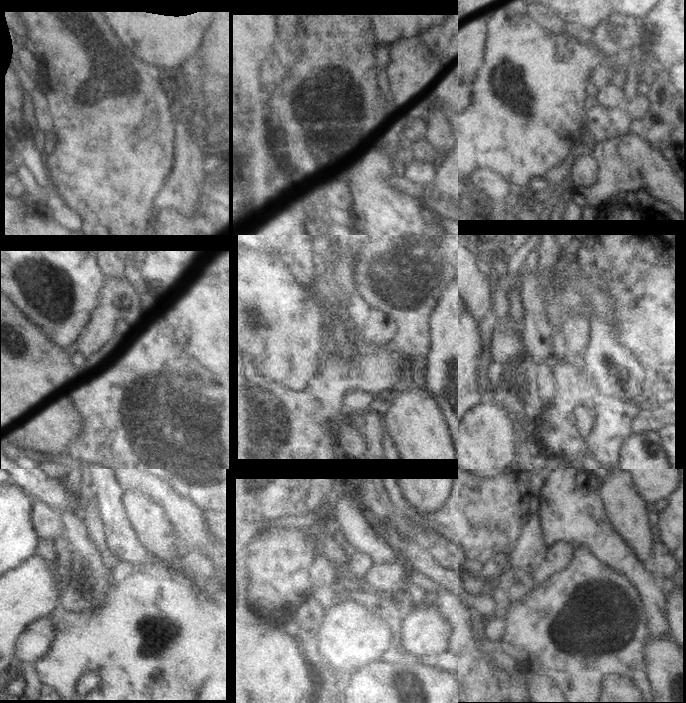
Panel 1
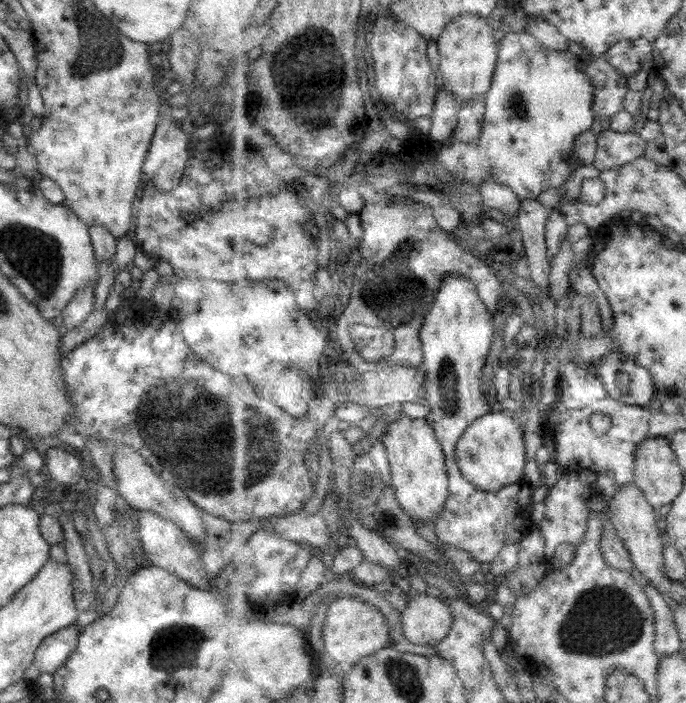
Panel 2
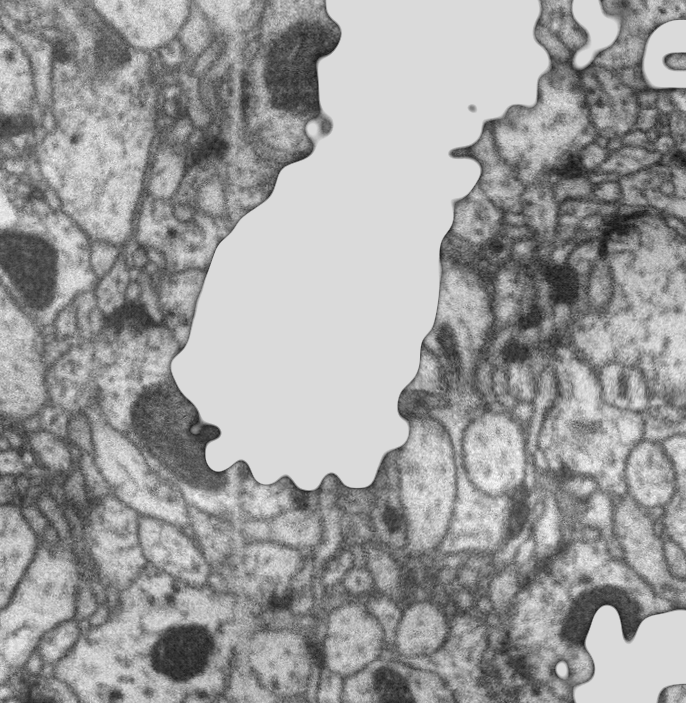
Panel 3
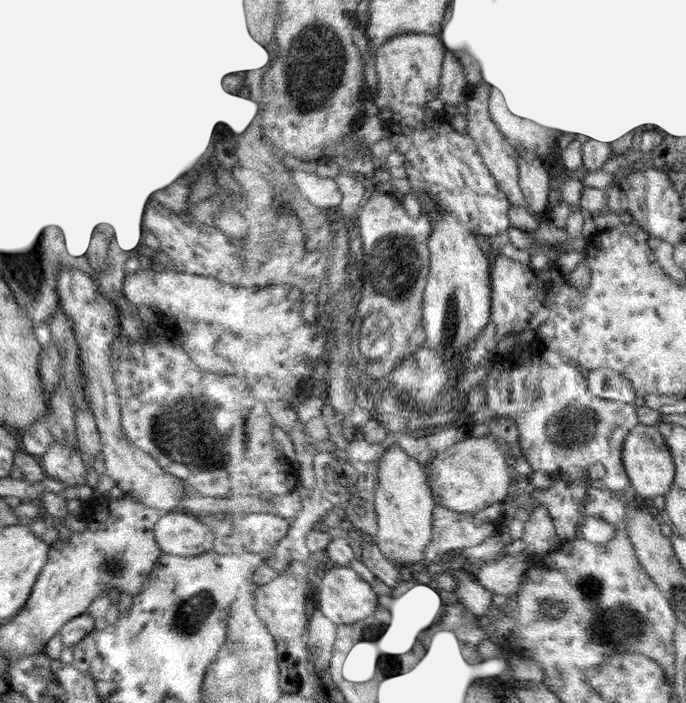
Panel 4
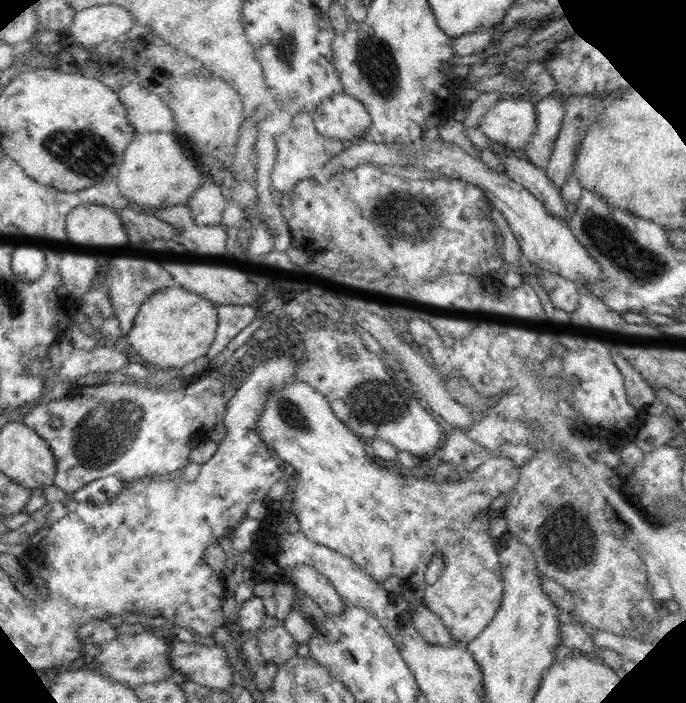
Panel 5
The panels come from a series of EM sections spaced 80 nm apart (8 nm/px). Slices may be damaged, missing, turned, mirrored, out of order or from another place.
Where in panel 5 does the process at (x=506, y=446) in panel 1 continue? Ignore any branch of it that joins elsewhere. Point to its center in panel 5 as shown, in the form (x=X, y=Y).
(x=174, y=330)

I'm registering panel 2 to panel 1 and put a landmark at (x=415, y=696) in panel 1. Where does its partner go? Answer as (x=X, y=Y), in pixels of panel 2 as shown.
(x=410, y=689)

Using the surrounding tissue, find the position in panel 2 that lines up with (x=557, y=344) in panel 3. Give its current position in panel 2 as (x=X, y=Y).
(x=551, y=350)

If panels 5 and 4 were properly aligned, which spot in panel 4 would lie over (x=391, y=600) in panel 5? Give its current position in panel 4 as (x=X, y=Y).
(x=472, y=110)

